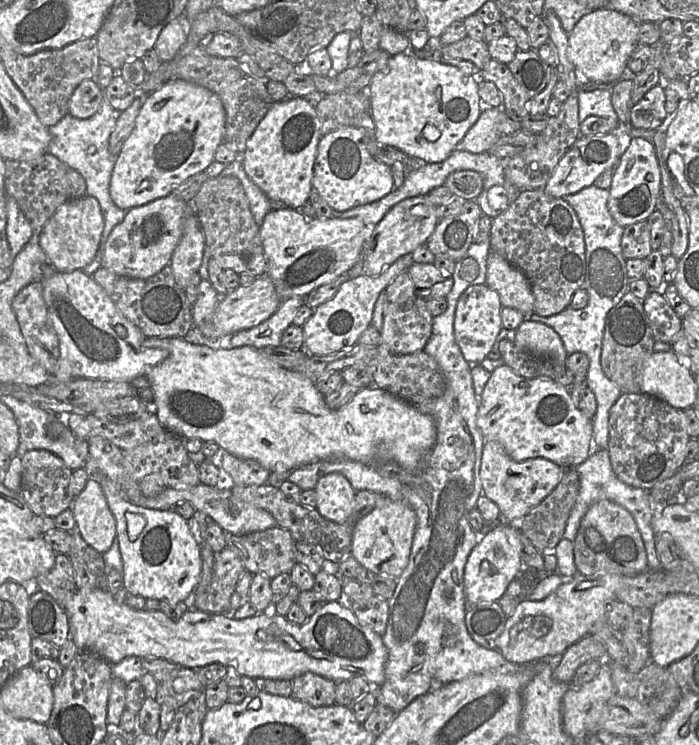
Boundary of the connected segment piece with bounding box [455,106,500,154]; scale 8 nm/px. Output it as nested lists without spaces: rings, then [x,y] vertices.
[[[485,106],[455,149],[481,154],[489,151],[500,137],[497,130],[498,107]]]

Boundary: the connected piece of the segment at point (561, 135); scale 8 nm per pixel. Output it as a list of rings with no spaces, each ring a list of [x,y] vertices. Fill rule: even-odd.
[[[577,93],[571,94],[563,103],[557,116],[549,117],[547,127],[537,134],[535,144],[510,158],[503,158],[506,179],[519,190],[543,189],[551,178],[560,159],[581,136],[579,130]]]

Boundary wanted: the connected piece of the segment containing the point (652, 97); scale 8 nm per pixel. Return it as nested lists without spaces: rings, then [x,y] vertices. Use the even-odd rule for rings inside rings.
[[[660,85],[650,89],[630,110],[629,120],[633,128],[654,128],[666,117],[665,91]]]

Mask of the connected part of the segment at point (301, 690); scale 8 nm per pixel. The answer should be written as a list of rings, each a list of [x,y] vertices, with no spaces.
[[[304,673],[291,680],[295,700],[314,707],[328,707],[336,704],[337,683],[321,676]]]

